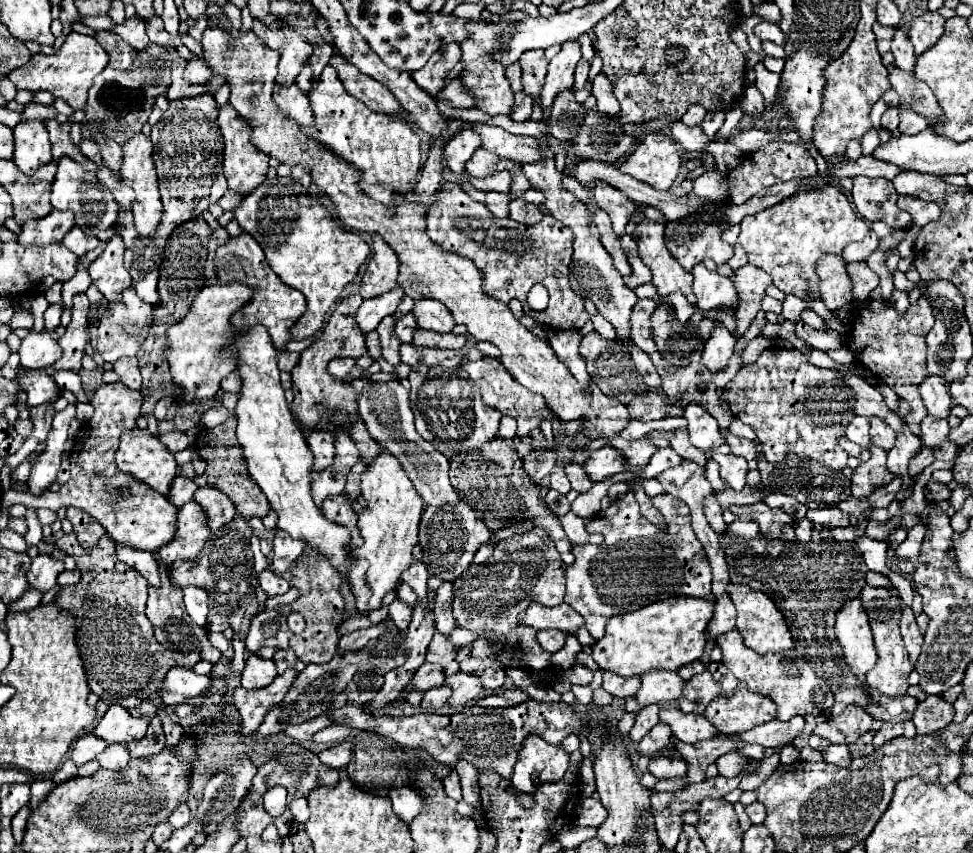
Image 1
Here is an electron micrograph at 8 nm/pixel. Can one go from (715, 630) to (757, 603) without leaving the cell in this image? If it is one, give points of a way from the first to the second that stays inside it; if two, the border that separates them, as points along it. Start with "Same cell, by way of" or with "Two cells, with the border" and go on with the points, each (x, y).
Two cells, with the border (726, 591), (727, 594), (729, 594), (729, 598), (731, 598), (733, 604), (736, 606), (738, 612), (736, 619), (736, 627)

